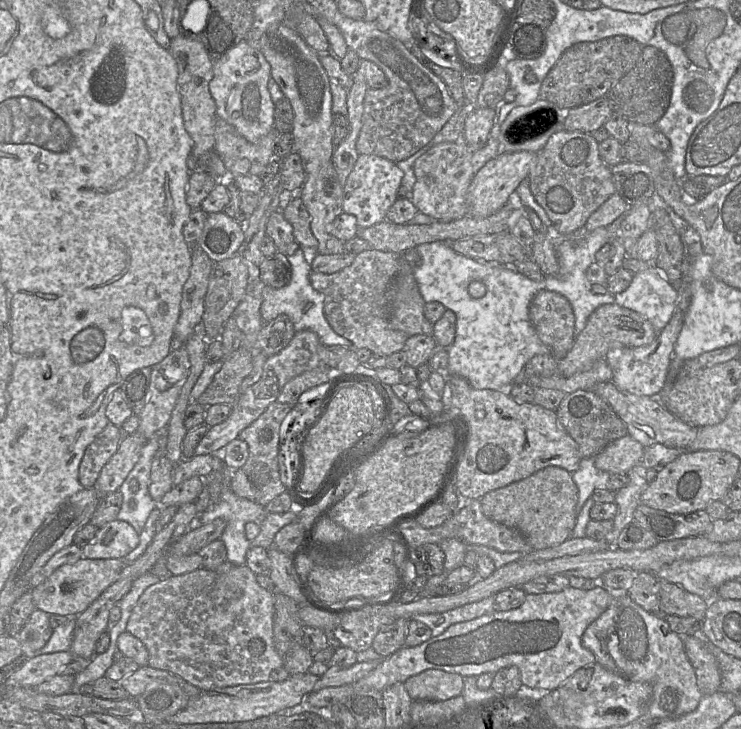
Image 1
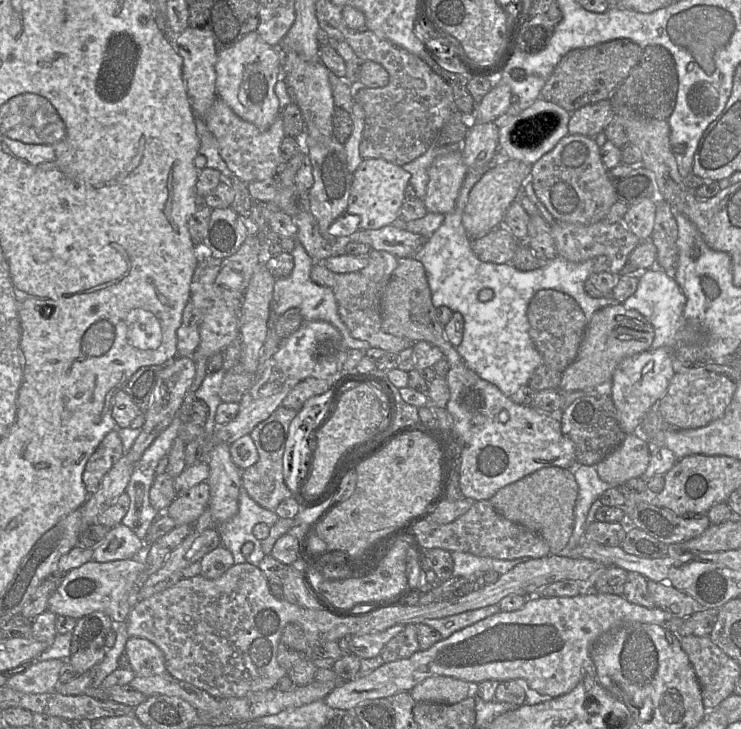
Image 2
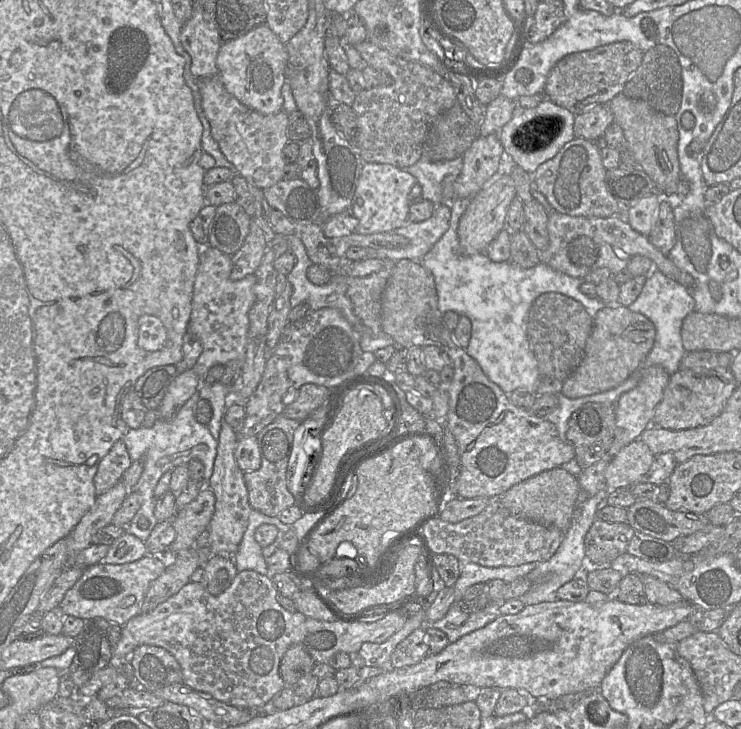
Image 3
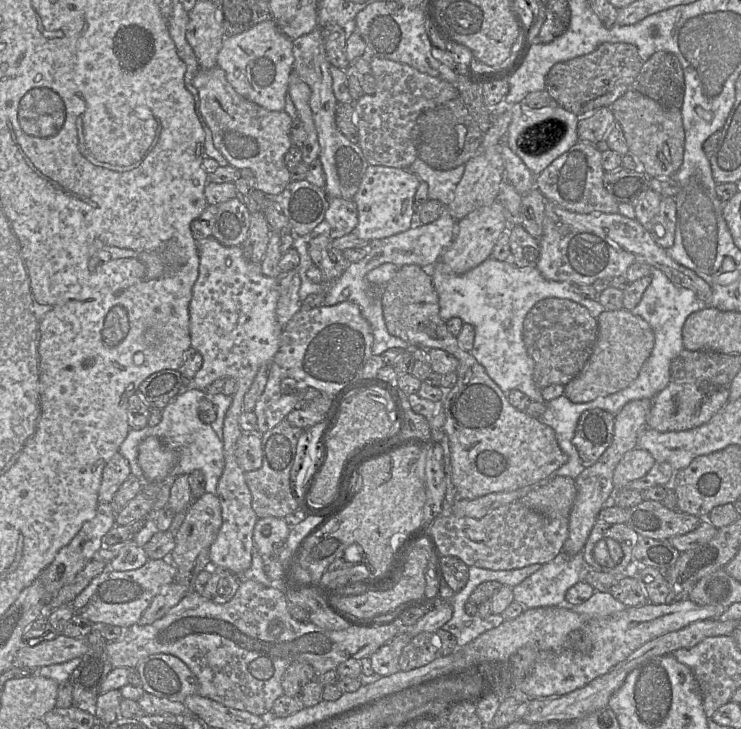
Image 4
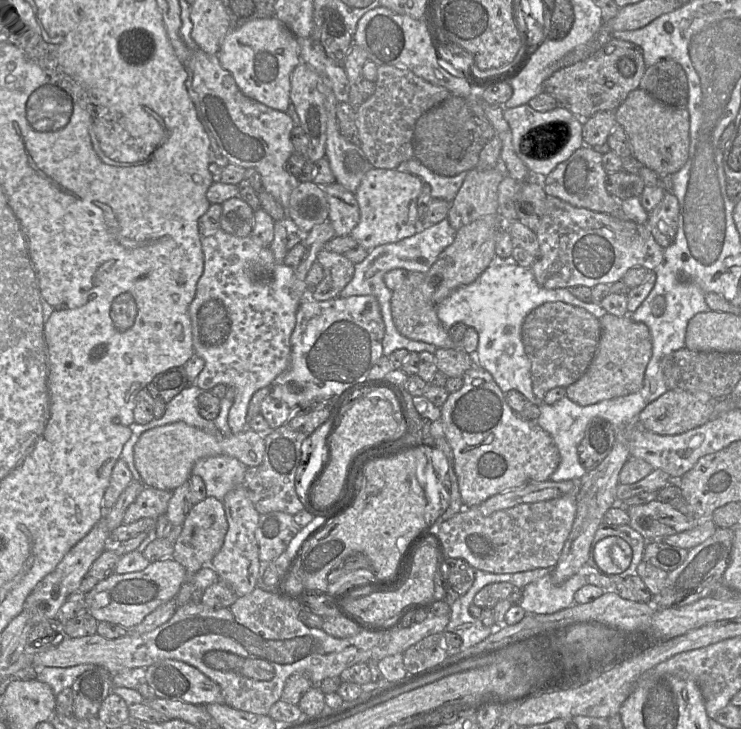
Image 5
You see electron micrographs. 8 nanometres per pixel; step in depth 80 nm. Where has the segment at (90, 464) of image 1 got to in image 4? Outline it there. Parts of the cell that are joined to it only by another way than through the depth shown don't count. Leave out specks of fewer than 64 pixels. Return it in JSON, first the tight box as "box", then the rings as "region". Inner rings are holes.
{"box":[98,451,131,503],"region":[[[118,451],[106,463],[98,491],[99,503],[111,503],[122,483],[131,474],[126,458]]]}

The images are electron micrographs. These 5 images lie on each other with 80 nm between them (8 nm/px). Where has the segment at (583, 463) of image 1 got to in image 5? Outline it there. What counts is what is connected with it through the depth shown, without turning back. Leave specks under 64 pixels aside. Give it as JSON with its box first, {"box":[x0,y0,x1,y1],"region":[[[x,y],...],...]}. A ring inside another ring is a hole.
{"box":[518,573,586,613],"region":[[[577,573],[562,585],[555,585],[551,574],[547,574],[523,587],[518,604],[527,613],[555,613],[572,606],[575,592],[586,583],[586,577]]]}

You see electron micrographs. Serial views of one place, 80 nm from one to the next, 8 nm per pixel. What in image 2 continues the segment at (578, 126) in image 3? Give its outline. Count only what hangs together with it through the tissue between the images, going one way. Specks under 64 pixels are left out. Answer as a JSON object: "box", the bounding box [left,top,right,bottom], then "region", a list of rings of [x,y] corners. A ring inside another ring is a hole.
{"box":[568,99,614,137],"region":[[[608,99],[585,105],[571,113],[568,132],[592,137],[602,132],[613,116],[614,110]]]}

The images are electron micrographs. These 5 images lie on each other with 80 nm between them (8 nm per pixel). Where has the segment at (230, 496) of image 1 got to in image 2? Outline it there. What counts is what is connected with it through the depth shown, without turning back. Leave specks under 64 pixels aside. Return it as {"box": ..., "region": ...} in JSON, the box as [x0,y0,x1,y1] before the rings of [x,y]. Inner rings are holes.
{"box":[215,485,278,567],"region":[[[242,485],[237,514],[215,528],[220,534],[221,544],[232,553],[234,564],[249,563],[258,567],[265,554],[260,540],[253,535],[253,528],[258,523],[271,527],[278,518],[275,511],[257,504]]]}

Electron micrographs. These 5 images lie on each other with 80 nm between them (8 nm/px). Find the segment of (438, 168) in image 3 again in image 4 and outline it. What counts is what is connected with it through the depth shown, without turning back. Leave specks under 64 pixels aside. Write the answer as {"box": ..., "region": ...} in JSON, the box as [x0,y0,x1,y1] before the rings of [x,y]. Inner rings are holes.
{"box":[407,158,465,206],"region":[[[417,158],[407,170],[428,184],[428,198],[430,200],[438,200],[448,206],[454,199],[455,190],[463,176],[465,165],[441,171],[431,168],[423,160]]]}

